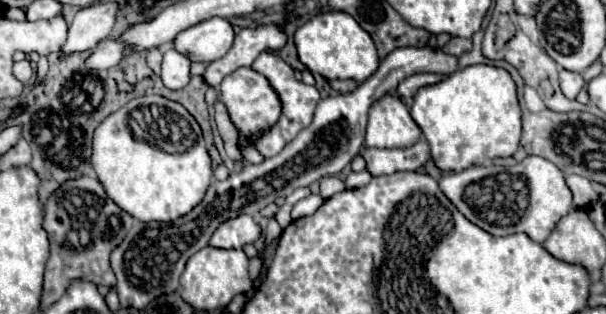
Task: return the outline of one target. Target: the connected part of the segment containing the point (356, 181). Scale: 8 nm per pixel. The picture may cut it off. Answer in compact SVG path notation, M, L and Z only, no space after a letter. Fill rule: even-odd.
M367 170L361 172L351 172L345 180L346 189L360 188L367 185L372 179L371 174Z

